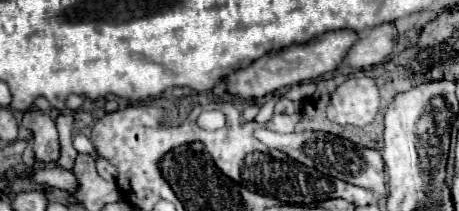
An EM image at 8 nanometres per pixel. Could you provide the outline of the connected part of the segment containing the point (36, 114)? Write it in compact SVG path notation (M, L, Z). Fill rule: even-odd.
M30 109L24 113L22 127L26 127L34 137L34 155L38 161L56 161L60 157L58 131L54 121L40 109Z

